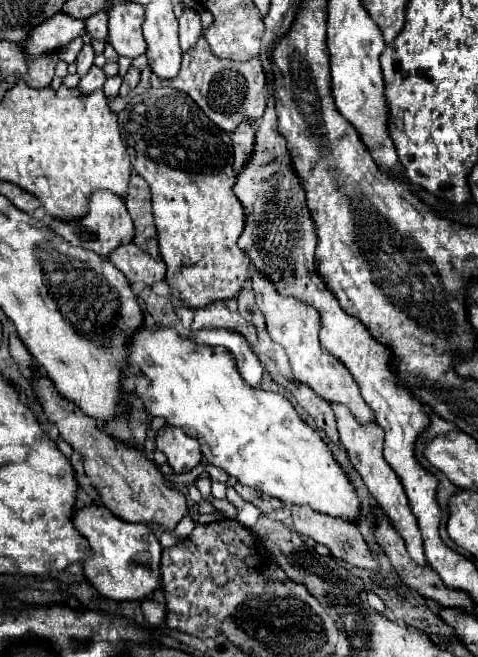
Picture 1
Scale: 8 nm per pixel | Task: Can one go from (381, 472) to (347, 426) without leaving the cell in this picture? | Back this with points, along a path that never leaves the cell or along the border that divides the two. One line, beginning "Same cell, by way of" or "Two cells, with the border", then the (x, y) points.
Same cell, by way of (366, 453), (353, 447)

